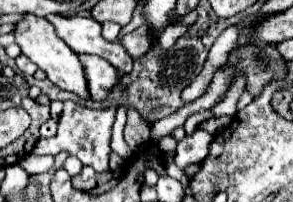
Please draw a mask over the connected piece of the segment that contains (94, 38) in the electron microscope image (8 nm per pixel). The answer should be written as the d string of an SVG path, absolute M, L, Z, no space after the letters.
M45 16L57 30L57 36L77 54L95 54L111 62L121 74L131 72L131 56L119 42L107 42L101 36L101 24L85 16Z

